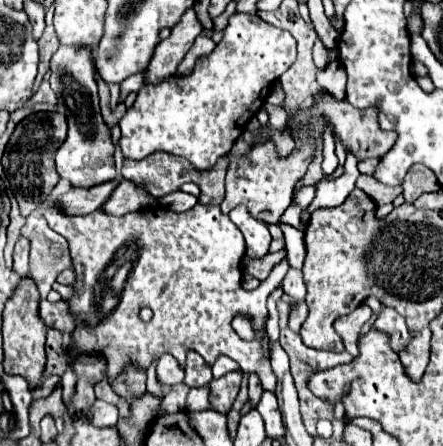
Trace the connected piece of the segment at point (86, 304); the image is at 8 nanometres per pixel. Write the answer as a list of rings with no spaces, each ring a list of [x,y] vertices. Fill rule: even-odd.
[[[48,199],[42,207],[44,207],[44,217],[48,225],[68,241],[72,269],[76,273],[76,281],[72,285],[74,293],[66,301],[70,313],[76,319],[76,329],[70,333],[68,345],[64,345],[72,359],[78,359],[82,355],[104,357],[106,377],[114,379],[124,369],[130,369],[130,367],[146,371],[152,359],[162,357],[164,353],[174,355],[182,369],[186,369],[188,351],[200,353],[206,365],[210,367],[220,355],[226,355],[234,359],[242,371],[258,375],[264,391],[276,393],[276,375],[270,369],[268,355],[262,349],[262,333],[268,319],[266,299],[258,297],[256,291],[244,291],[240,287],[242,259],[246,251],[244,235],[230,221],[229,216],[222,213],[219,206],[198,203],[190,211],[182,211],[182,213],[174,213],[166,207],[152,207],[152,209],[126,213],[122,217],[108,217],[102,211],[96,211],[84,217],[68,217],[60,213],[58,205],[52,199]],[[118,273],[124,275],[124,281],[122,281],[122,289],[118,291],[118,305],[112,311],[112,283]],[[142,307],[152,309],[152,319],[146,323],[140,321],[138,317]],[[240,313],[252,319],[254,341],[240,339],[232,329],[230,323]]]

